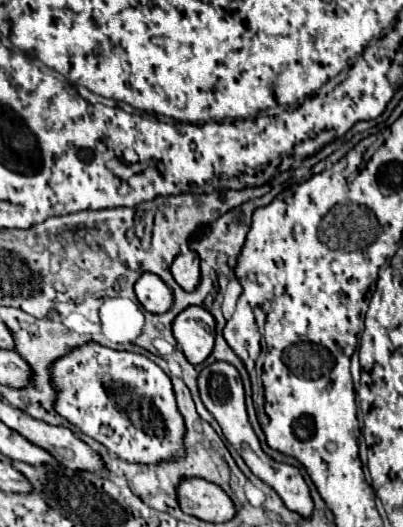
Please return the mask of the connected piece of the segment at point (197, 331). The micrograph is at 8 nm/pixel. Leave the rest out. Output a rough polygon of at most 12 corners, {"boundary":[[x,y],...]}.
{"boundary":[[183,309],[171,329],[189,363],[203,363],[215,343],[215,319]]}

